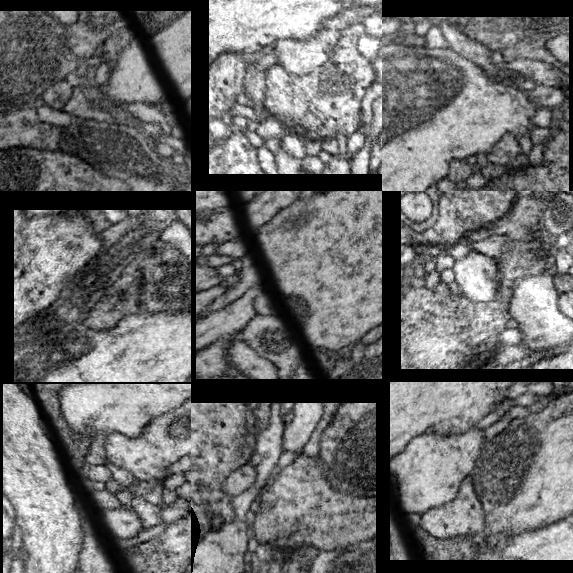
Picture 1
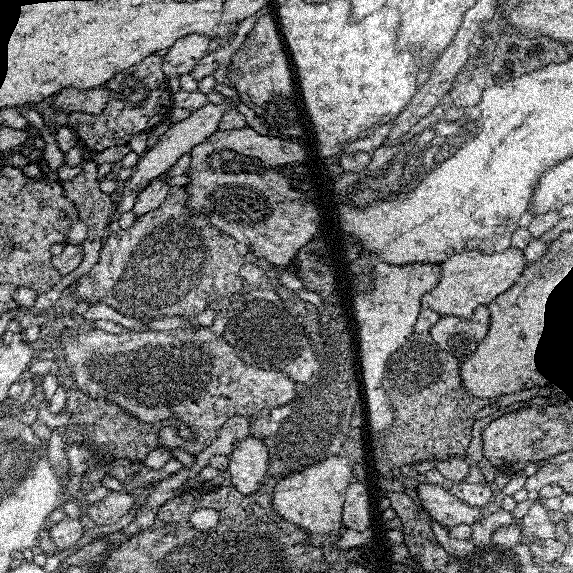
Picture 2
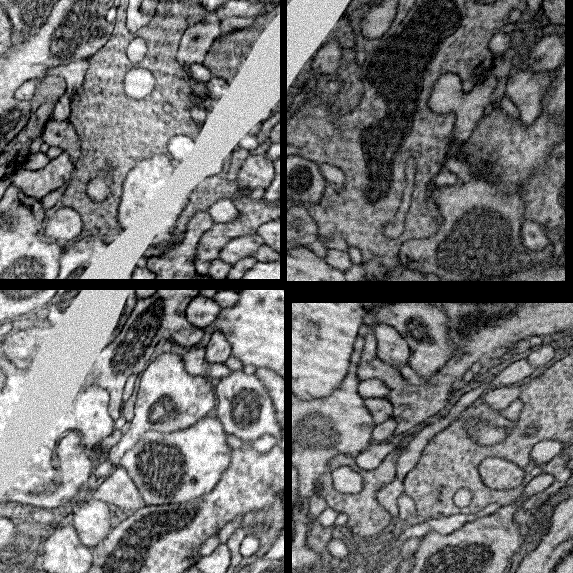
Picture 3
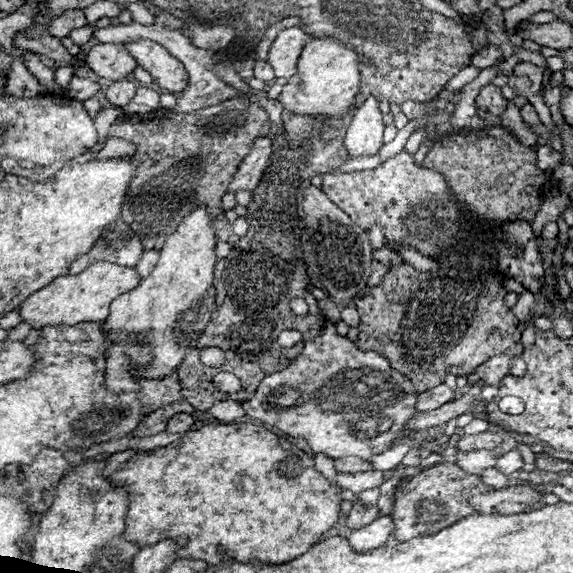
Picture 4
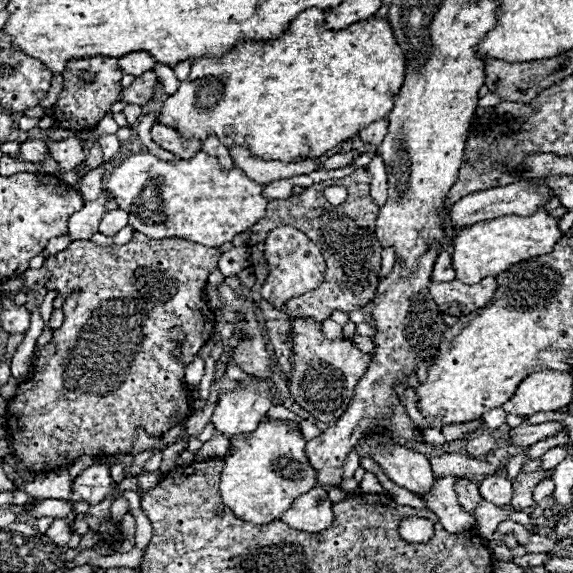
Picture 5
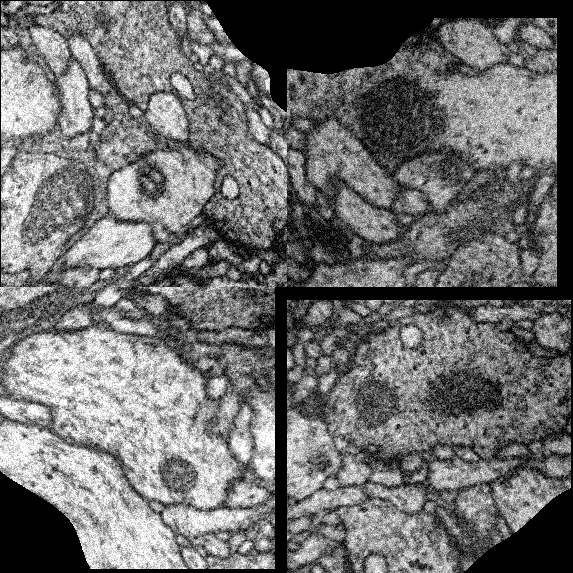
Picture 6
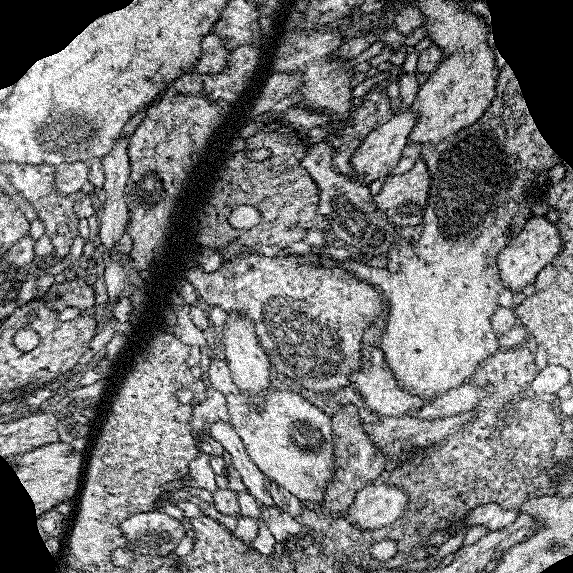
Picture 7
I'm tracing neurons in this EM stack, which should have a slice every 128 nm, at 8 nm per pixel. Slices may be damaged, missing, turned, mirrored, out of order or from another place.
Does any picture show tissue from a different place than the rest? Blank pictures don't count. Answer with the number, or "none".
3

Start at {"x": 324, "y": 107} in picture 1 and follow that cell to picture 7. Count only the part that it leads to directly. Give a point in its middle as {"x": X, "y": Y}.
{"x": 34, "y": 184}

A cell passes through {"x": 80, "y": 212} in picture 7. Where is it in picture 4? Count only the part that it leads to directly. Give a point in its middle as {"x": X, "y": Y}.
{"x": 361, "y": 514}

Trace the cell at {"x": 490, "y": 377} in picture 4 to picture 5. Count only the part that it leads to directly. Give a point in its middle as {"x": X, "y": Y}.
{"x": 83, "y": 225}

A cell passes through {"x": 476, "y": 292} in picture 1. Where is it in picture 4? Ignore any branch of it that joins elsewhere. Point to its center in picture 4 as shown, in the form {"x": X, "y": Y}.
{"x": 364, "y": 136}

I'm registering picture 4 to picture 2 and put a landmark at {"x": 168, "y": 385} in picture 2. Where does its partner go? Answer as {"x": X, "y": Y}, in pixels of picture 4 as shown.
{"x": 427, "y": 206}

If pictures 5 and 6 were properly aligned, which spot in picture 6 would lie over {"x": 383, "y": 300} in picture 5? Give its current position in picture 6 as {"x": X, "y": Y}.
{"x": 492, "y": 227}

